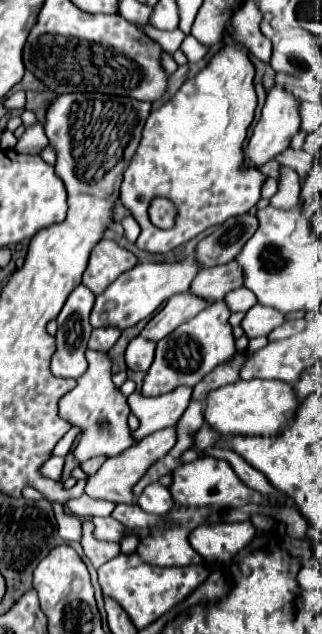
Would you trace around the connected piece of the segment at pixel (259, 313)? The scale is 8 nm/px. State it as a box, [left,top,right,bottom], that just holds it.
[241,305,285,339]

